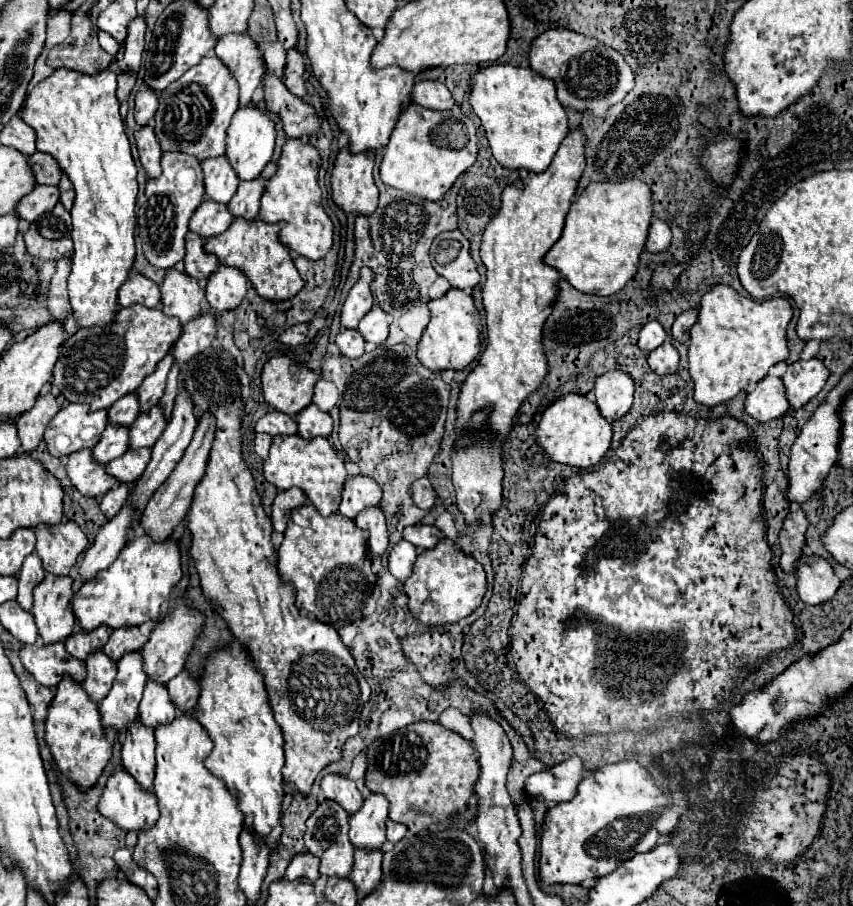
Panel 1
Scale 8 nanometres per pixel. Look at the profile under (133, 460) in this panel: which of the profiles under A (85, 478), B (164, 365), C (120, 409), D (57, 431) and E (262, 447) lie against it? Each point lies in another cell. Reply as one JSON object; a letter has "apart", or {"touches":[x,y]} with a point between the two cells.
{"A":{"touches":[111,474]},"B":"apart","C":"apart","D":"apart","E":"apart"}

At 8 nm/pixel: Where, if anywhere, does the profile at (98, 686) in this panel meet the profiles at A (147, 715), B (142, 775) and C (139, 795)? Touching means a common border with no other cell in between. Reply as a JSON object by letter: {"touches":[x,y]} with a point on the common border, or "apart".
{"A":"apart","B":"apart","C":"apart"}

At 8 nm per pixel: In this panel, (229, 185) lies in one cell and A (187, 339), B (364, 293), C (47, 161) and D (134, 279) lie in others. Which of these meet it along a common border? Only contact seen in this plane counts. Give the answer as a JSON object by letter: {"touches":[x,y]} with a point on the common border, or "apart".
{"A":"apart","B":"apart","C":"apart","D":"apart"}

